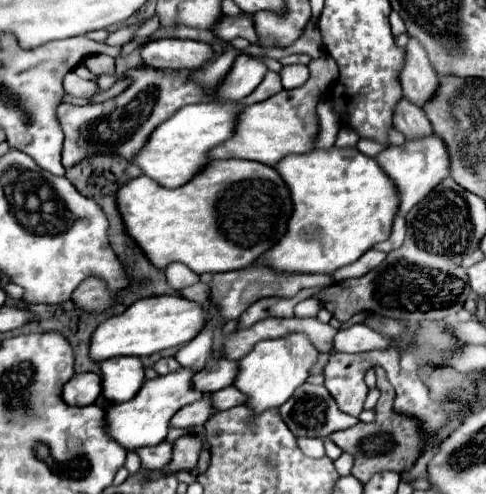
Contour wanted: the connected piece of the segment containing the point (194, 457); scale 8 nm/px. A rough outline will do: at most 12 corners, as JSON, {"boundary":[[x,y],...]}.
{"boundary":[[184,435],[174,441],[166,471],[190,471],[198,463],[202,439]]}

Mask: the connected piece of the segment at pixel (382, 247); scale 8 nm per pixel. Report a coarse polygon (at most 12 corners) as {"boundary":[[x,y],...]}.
{"boundary":[[396,217],[392,233],[374,249],[390,253],[398,249],[406,235],[404,217]]}

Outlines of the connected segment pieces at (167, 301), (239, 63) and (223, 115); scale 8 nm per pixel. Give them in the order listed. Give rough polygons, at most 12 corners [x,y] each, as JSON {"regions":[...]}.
{"regions":[[[184,297],[132,303],[96,327],[90,359],[184,345],[206,315]],[[242,53],[216,89],[238,101],[262,83],[268,67]],[[236,103],[180,107],[132,163],[180,187],[232,135]]]}

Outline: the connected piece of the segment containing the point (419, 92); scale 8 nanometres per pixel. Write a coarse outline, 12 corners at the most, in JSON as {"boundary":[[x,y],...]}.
{"boundary":[[412,37],[400,81],[404,97],[422,109],[438,91],[438,75]]}

